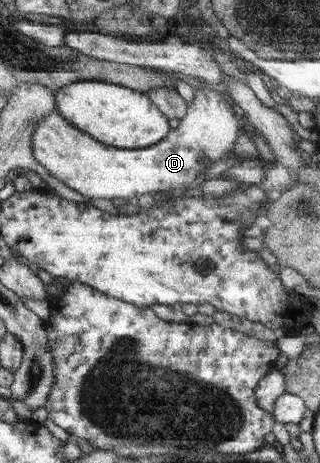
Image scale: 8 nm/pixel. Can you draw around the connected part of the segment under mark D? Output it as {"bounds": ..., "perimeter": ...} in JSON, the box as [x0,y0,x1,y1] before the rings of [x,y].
{"bounds":[32,88,242,201],"perimeter":[[[194,88],[194,100],[190,103],[186,116],[180,121],[176,129],[173,129],[160,144],[150,148],[140,149],[118,149],[108,147],[92,138],[88,133],[76,129],[74,125],[62,117],[59,110],[44,117],[44,121],[38,123],[34,137],[32,137],[32,148],[38,162],[45,166],[51,176],[58,179],[88,198],[94,200],[114,200],[114,198],[124,198],[127,201],[134,200],[136,196],[142,194],[152,194],[152,192],[165,192],[170,195],[182,195],[188,189],[194,189],[202,185],[206,178],[204,173],[214,162],[223,160],[226,156],[233,154],[236,140],[242,130],[242,123],[239,117],[240,111],[227,96],[227,93],[213,90],[212,88]]]}

